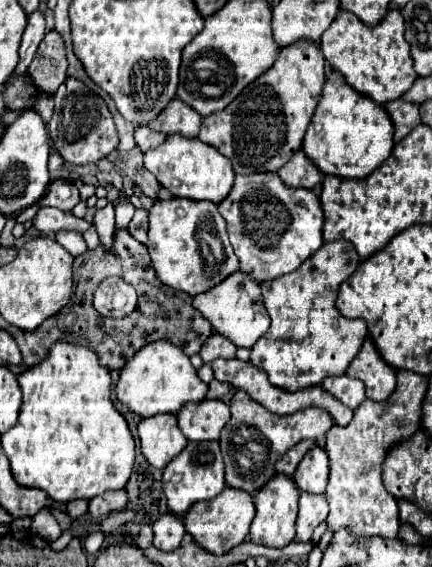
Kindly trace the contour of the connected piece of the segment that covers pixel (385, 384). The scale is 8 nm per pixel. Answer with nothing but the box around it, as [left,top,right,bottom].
[346,338,396,402]

